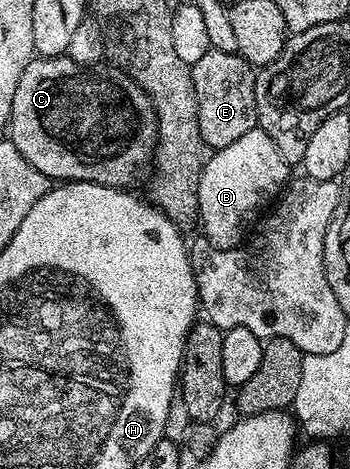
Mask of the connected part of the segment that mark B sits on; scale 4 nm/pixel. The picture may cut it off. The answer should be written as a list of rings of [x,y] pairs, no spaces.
[[[257,127],[248,131],[248,135],[240,135],[240,139],[236,139],[236,143],[228,143],[228,147],[213,150],[205,158],[200,175],[198,215],[200,226],[202,225],[201,232],[217,249],[237,249],[239,245],[243,244],[245,237],[242,236],[245,235],[246,228],[258,216],[260,216],[259,218],[263,216],[262,208],[266,204],[269,206],[283,192],[284,186],[291,176],[289,173],[292,173],[291,166],[287,165],[286,160],[280,155],[280,151],[276,151],[276,143],[272,143],[270,136]]]

